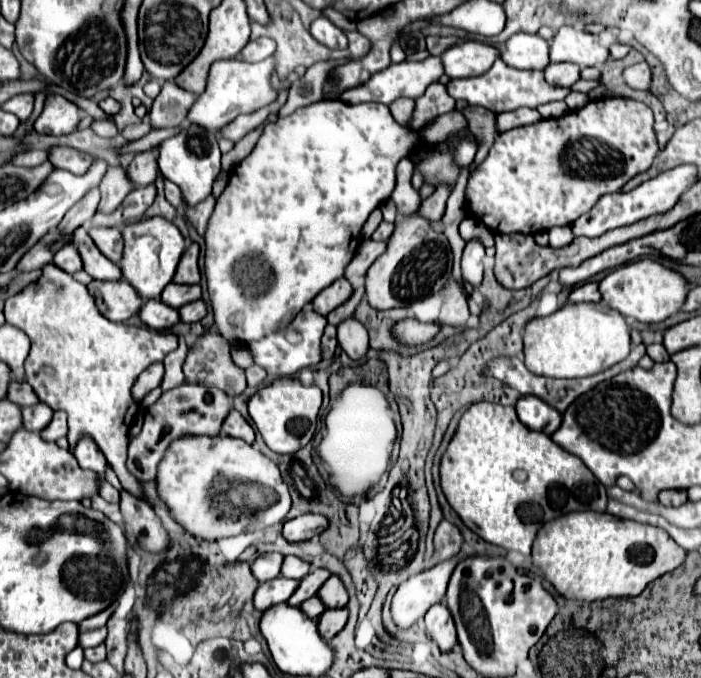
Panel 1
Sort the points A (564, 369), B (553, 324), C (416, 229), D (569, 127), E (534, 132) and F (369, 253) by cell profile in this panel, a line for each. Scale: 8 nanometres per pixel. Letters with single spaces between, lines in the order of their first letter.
A B
C
D E
F

